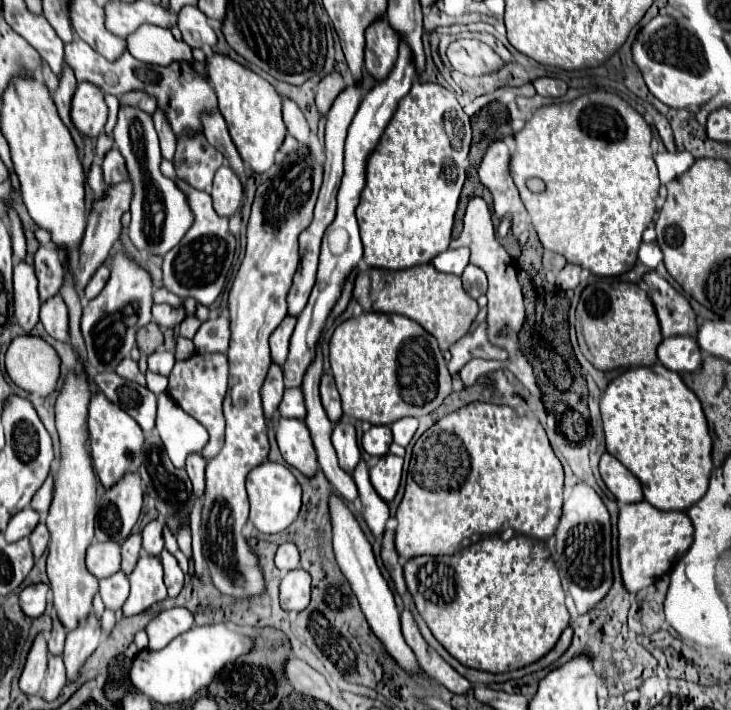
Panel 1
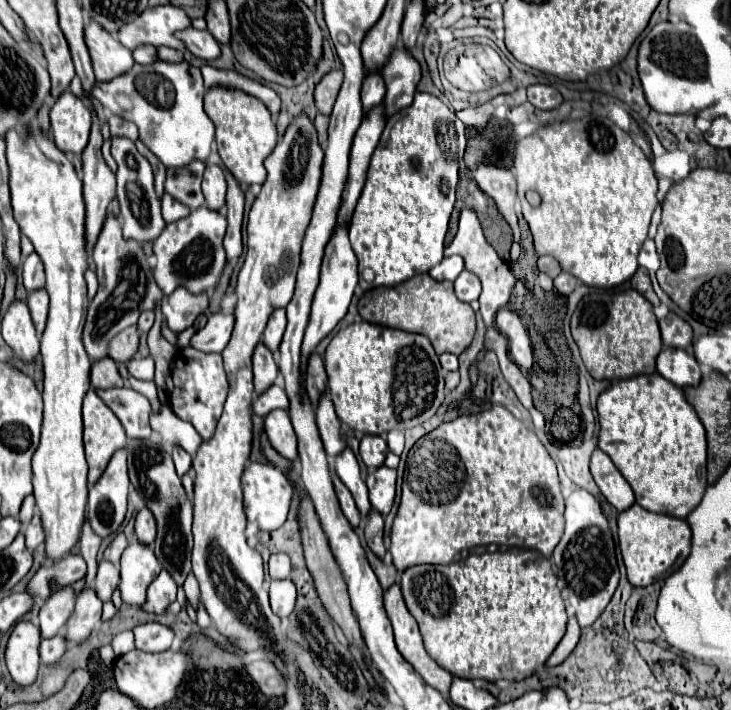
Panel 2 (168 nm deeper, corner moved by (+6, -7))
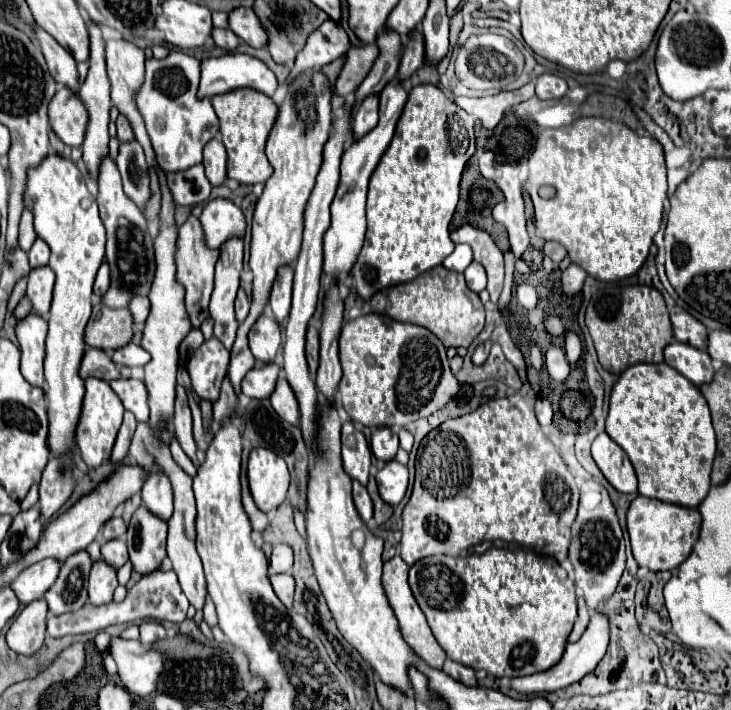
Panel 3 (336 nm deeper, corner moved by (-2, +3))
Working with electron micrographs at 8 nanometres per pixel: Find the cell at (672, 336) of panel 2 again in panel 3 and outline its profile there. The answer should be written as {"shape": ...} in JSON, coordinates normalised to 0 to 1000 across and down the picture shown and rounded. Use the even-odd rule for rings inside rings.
{"shape":[[[923,431],[918,437],[918,454],[921,454],[921,470],[929,482],[945,485],[956,493],[967,490],[967,462],[951,451],[940,437]]]}

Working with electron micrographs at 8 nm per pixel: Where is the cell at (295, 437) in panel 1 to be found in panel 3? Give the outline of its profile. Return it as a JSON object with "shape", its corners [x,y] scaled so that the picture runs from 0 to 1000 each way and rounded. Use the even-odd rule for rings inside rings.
{"shape":[[[382,532],[382,546],[376,546],[376,552],[371,555],[371,572],[373,577],[393,592],[395,597],[406,600],[409,597],[409,575],[406,575],[406,561],[398,552],[398,544],[393,541],[390,532]]]}

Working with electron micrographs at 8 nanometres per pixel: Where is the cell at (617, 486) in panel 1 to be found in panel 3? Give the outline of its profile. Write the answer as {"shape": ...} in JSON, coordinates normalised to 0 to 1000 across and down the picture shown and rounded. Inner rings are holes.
{"shape":[[[828,608],[811,620],[808,639],[814,654],[841,690],[847,690],[850,696],[871,693],[871,670],[858,639],[847,628],[841,628],[841,623]]]}

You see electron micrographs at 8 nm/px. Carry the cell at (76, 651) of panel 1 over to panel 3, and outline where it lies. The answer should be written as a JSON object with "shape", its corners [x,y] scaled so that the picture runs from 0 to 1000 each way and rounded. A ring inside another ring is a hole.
{"shape":[[[141,789],[130,792],[122,808],[122,851],[141,854],[155,845],[155,831],[160,828],[160,811],[152,797]]]}

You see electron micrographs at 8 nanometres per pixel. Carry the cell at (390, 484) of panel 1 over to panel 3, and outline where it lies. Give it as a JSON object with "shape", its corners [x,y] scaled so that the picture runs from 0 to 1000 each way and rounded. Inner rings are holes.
{"shape":[[[543,648],[529,651],[518,665],[516,665],[516,685],[521,701],[540,713],[551,704],[554,690],[558,686],[560,663],[557,656],[546,654]]]}

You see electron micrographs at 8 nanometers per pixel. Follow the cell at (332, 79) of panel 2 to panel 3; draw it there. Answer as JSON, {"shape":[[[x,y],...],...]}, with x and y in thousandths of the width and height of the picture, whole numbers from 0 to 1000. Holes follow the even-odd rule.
{"shape":[[[483,65],[475,73],[475,87],[466,96],[461,115],[458,115],[458,132],[464,135],[477,135],[483,132],[483,127],[488,127],[488,121],[497,115],[497,110],[502,107],[508,87],[513,87],[516,82],[516,65]]]}

